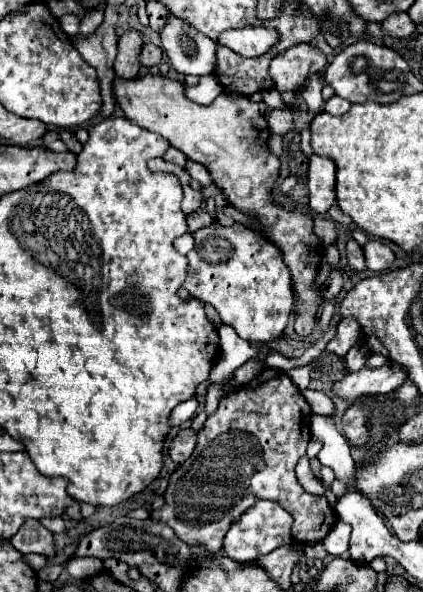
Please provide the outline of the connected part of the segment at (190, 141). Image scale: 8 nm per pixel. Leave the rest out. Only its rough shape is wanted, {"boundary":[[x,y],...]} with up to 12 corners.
{"boundary":[[115,78],[125,118],[205,164],[283,250],[309,336],[325,250],[309,214],[271,200],[279,158],[257,102],[209,106],[181,82]]}

